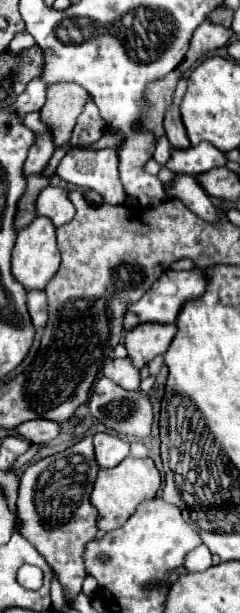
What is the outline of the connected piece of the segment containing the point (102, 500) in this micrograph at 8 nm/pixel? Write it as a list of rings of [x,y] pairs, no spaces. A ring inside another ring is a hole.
[[[126,457],[120,465],[116,465],[112,469],[100,469],[94,491],[92,491],[92,503],[98,509],[98,527],[102,531],[112,531],[112,529],[118,529],[120,525],[124,525],[142,501],[156,497],[160,483],[162,483],[160,471],[156,469],[156,465],[150,457],[146,457],[146,459]]]

